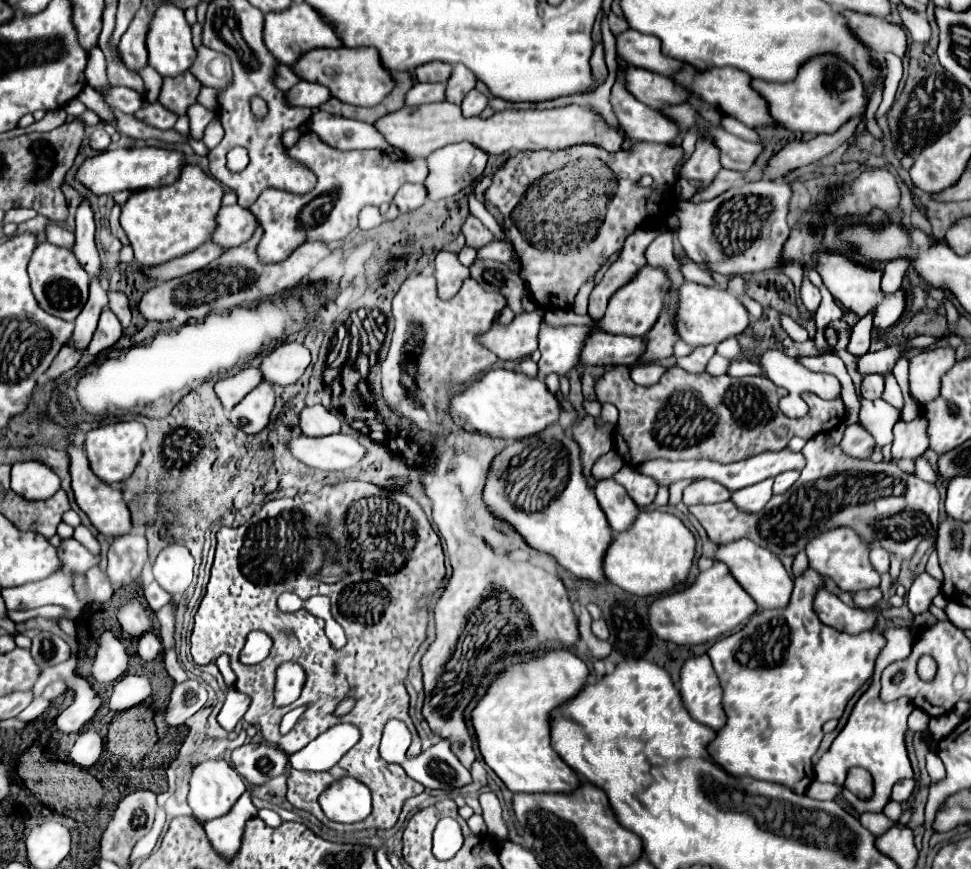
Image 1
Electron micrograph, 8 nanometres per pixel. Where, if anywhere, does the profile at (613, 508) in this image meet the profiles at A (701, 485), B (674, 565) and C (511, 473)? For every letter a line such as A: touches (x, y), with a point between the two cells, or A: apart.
A: apart
B: touches (631, 525)
C: touches (603, 512)

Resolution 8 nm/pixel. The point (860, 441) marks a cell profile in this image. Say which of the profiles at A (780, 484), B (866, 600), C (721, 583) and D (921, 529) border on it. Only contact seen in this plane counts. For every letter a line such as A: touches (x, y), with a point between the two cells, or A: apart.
A: apart
B: apart
C: apart
D: touches (850, 456)

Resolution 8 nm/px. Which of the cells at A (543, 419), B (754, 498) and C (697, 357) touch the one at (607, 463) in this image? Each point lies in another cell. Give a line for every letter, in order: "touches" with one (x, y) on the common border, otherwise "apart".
A: apart
B: apart
C: apart

